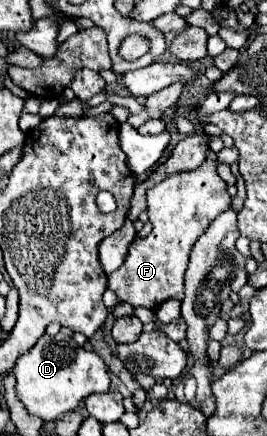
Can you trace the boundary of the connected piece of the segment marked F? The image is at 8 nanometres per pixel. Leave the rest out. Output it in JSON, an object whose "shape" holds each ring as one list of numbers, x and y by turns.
{"shape":[[208,158,200,168,190,170,190,172,172,174,166,180,162,180,160,184,150,188,150,192,148,192,148,210,146,212,148,212,148,218,150,218,154,228,152,228,148,238,136,240,130,246,130,254,124,260,124,264,108,276,108,288,114,290,122,302,128,302,132,306,156,308,158,304,162,304,170,298,182,300,182,296,184,296,184,272,186,272,188,256,190,256,190,250,192,250,194,242,206,232,206,228,210,226,210,222,218,214,226,212,232,206,232,198,226,190,228,184,220,178,216,168,218,168,218,162]]}

